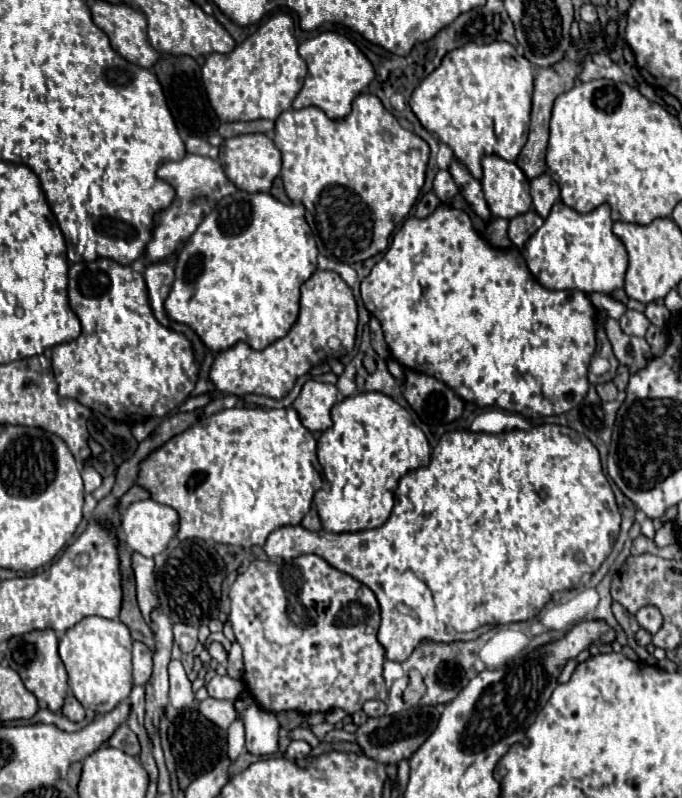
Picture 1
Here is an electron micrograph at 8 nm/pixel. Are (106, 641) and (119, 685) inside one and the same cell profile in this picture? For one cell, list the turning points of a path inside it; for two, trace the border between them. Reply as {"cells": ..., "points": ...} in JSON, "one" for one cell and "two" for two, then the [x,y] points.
{"cells":"one","points":[[109,664]]}

